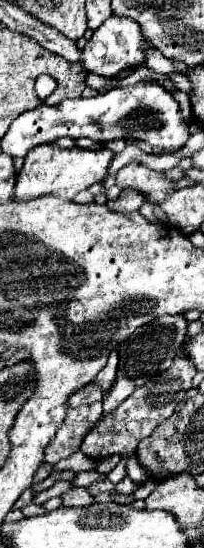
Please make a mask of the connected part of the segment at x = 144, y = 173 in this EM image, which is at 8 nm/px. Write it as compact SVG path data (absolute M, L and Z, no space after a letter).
M131 161L123 169L119 169L117 185L137 189L141 195L145 195L145 199L149 199L149 203L155 205L159 205L173 191L177 191L177 181L167 179L163 171L149 169L139 161Z

